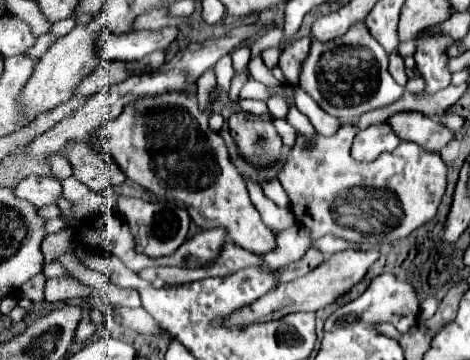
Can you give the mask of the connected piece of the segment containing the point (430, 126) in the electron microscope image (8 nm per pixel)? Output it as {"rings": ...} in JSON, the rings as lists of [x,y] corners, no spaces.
{"rings":[[[420,111],[396,113],[388,119],[388,123],[404,141],[412,141],[422,149],[434,151],[434,153],[438,153],[442,147],[446,147],[454,139],[454,131],[434,123],[430,117],[426,117]]]}

